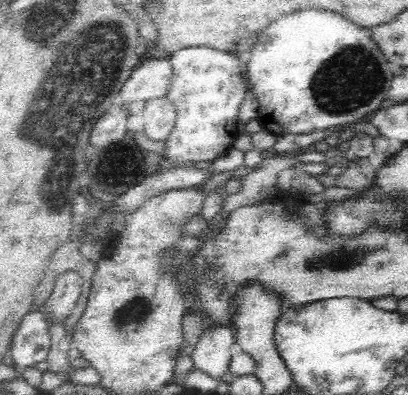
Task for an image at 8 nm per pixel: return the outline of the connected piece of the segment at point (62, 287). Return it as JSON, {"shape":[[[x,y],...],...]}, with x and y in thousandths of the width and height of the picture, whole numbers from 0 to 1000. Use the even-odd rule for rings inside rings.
{"shape":[[[167,684],[140,701],[130,739],[108,772],[140,813],[174,795],[196,752],[201,722],[206,711],[186,686]]]}

